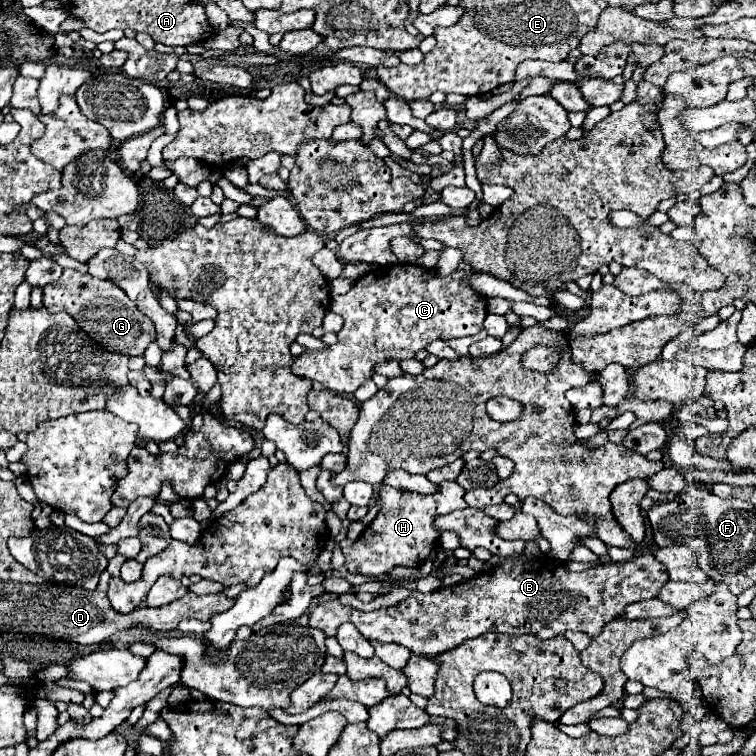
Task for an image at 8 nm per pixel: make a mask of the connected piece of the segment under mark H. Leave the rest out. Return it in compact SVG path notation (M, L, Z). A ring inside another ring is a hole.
M441 482L439 492L429 496L417 492L403 494L397 488L387 488L387 484L383 484L377 496L377 502L381 506L375 520L365 528L357 542L353 542L349 548L343 548L343 554L347 558L347 570L351 574L375 576L389 572L397 564L413 566L415 560L425 560L427 554L437 546L439 538L433 528L433 518L437 514L447 514L457 508L467 508L463 494L465 490L457 482Z

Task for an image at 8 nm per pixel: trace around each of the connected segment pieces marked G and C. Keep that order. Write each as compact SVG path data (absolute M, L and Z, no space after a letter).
M63 270L63 276L43 288L43 306L49 312L67 312L97 344L109 352L141 356L145 348L155 340L155 326L139 312L133 300L109 280L97 280L77 270Z
M463 262L453 276L435 276L417 264L377 266L375 272L361 276L343 296L331 296L331 310L343 316L339 340L325 350L305 350L295 358L293 370L299 376L321 382L337 394L353 394L365 384L375 364L383 360L405 360L427 348L433 340L453 340L477 334L487 316L487 300L463 282L463 276L473 274Z

